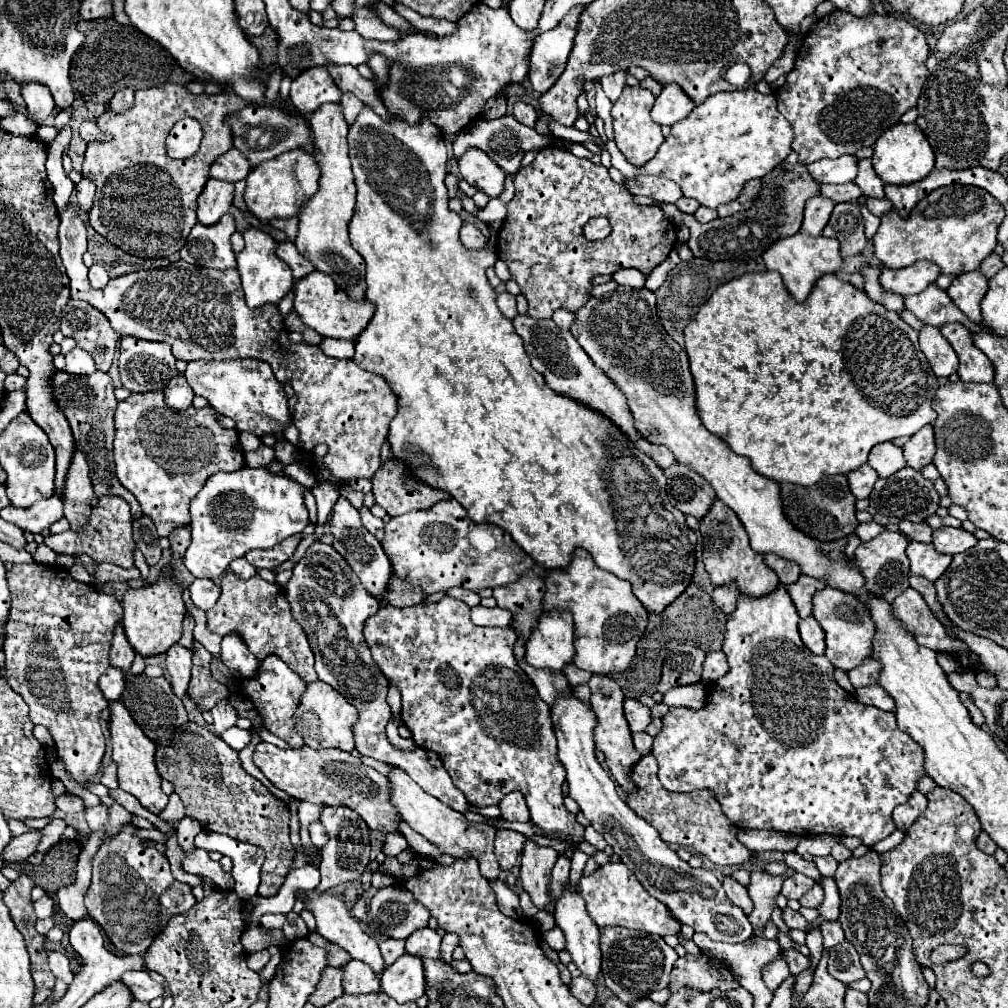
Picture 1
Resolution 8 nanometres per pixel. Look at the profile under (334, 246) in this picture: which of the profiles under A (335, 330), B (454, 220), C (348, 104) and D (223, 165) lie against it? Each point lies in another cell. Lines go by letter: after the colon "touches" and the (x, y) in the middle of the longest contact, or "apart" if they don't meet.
A: touches (338, 286)
B: touches (353, 213)
C: touches (342, 114)
D: apart

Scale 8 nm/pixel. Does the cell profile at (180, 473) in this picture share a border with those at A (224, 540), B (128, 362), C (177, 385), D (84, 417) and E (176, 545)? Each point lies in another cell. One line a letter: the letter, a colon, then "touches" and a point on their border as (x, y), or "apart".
A: touches (203, 486)
B: touches (146, 390)
C: touches (170, 406)
D: touches (120, 482)
E: touches (176, 528)

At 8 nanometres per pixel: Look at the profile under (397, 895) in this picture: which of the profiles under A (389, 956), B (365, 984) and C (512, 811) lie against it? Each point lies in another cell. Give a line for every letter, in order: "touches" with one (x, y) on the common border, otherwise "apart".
A: touches (392, 938)
B: apart
C: apart

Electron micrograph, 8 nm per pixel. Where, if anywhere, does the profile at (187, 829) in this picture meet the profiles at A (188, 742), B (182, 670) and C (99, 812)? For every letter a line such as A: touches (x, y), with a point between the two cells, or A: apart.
A: touches (195, 820)
B: apart
C: apart

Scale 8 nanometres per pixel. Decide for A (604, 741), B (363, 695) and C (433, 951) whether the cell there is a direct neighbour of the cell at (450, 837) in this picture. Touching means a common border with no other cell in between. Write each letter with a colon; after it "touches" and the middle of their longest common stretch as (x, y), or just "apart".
A: apart
B: touches (425, 790)
C: apart

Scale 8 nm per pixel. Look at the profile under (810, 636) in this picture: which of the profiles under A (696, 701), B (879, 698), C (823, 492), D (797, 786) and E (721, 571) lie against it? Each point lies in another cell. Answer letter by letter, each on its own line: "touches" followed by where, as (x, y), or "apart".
A: apart
B: apart
C: apart
D: touches (803, 641)
E: apart

